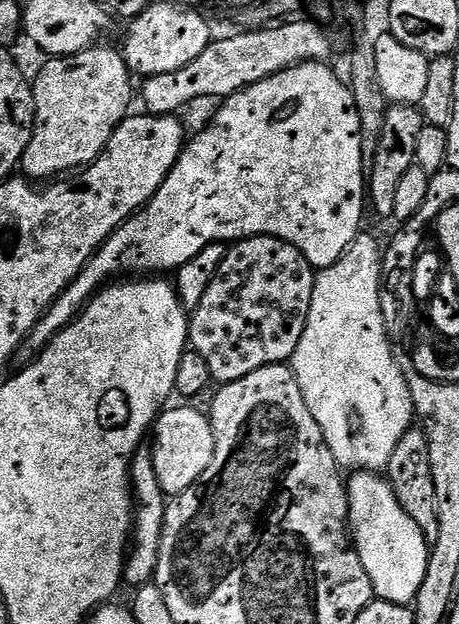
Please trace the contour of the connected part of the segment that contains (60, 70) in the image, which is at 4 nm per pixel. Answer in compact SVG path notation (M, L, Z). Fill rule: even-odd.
M92 46L72 56L56 56L48 59L47 65L33 76L35 90L35 129L33 138L23 155L21 172L32 182L51 182L82 170L100 156L117 126L127 119L131 108L131 80L133 73L123 61L118 47L99 48Z

